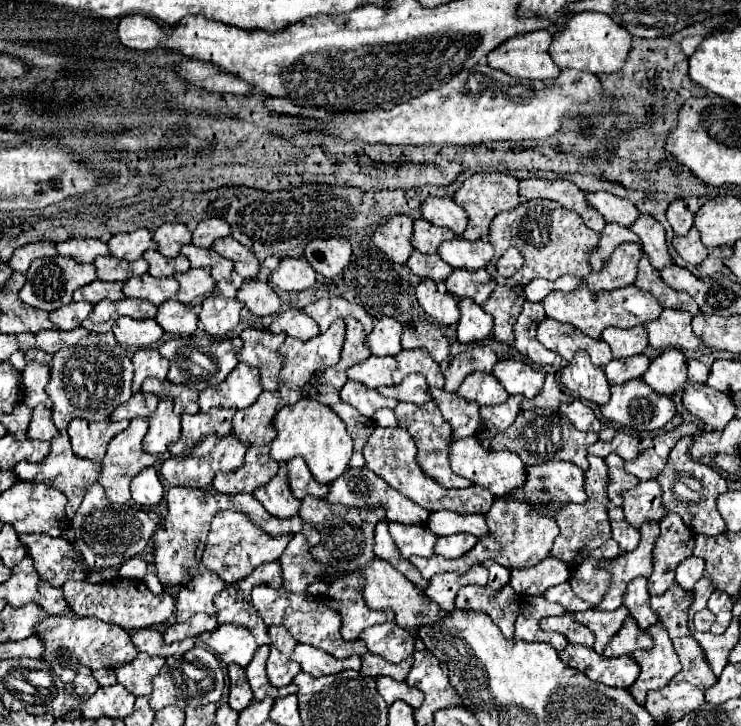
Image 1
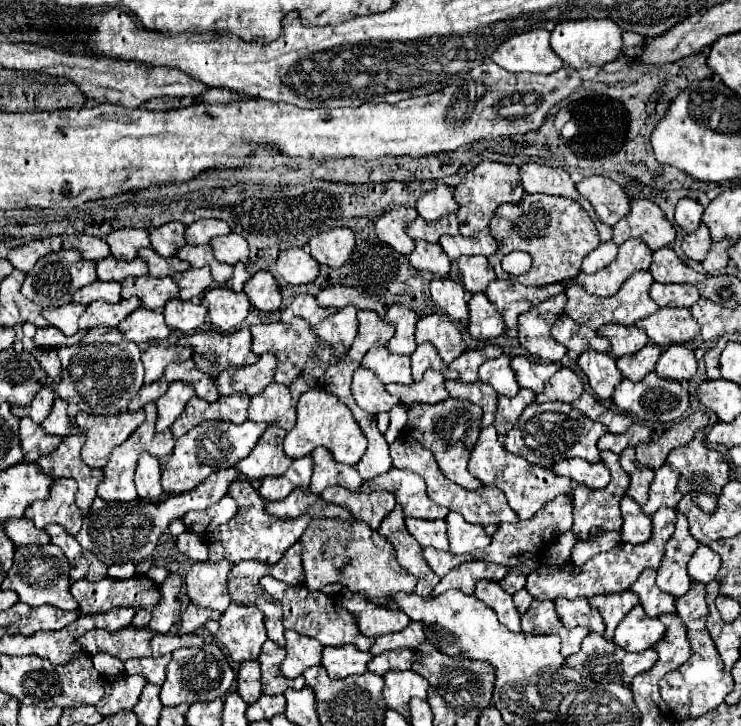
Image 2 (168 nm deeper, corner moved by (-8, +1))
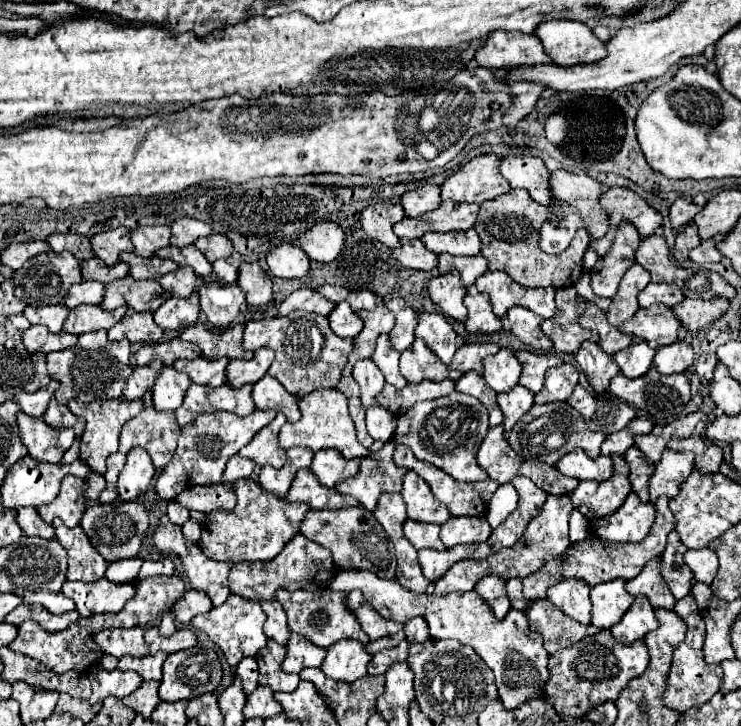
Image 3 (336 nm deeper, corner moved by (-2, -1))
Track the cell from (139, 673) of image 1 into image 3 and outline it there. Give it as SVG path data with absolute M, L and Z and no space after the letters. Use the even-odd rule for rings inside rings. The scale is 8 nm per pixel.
M156 653L156 655L146 655L146 657L132 657L124 655L118 663L118 669L122 671L136 671L142 679L162 679L162 663L168 657L168 653Z

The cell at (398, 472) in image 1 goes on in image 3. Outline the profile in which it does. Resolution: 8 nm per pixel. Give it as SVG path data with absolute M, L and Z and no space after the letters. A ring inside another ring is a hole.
M398 445L398 447L396 447L394 463L396 463L396 465L400 465L400 467L406 467L406 469L416 471L416 473L418 473L418 475L420 475L420 477L430 485L430 489L432 489L432 493L436 495L436 499L440 499L440 501L450 509L450 513L452 513L454 517L484 513L484 511L488 509L488 503L490 503L490 499L492 499L494 491L498 489L498 483L496 483L494 479L490 479L490 477L488 477L486 481L480 481L480 483L460 483L460 481L452 479L446 471L442 471L442 469L434 467L432 463L426 463L426 461L416 459L416 455L414 455L410 449L406 449L404 445Z

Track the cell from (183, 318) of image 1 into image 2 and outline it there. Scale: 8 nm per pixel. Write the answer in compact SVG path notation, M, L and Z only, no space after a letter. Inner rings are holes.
M170 299L164 307L164 317L166 317L166 325L170 329L192 333L202 327L202 323L206 319L206 307L198 301Z

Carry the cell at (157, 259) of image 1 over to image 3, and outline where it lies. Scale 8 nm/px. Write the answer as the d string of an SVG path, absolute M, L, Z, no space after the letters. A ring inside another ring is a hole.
M122 253L120 261L128 263L130 277L134 277L134 279L160 279L162 275L178 269L178 265L174 261L170 261L170 259L138 257L134 253Z

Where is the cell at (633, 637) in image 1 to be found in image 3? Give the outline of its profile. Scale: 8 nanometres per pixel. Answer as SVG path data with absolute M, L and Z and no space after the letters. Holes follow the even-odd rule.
M638 595L632 607L624 613L624 617L610 631L620 643L632 643L636 639L642 639L648 631L654 631L656 627L658 623L656 623L650 601L644 595Z

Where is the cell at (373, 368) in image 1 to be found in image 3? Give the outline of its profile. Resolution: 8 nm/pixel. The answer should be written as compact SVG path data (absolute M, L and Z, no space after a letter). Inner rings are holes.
M380 335L378 337L378 347L372 355L372 361L378 365L378 369L386 377L386 383L394 385L396 389L402 389L402 387L408 385L408 381L398 371L398 359L400 359L400 353L394 351L394 347L390 347L388 335Z

